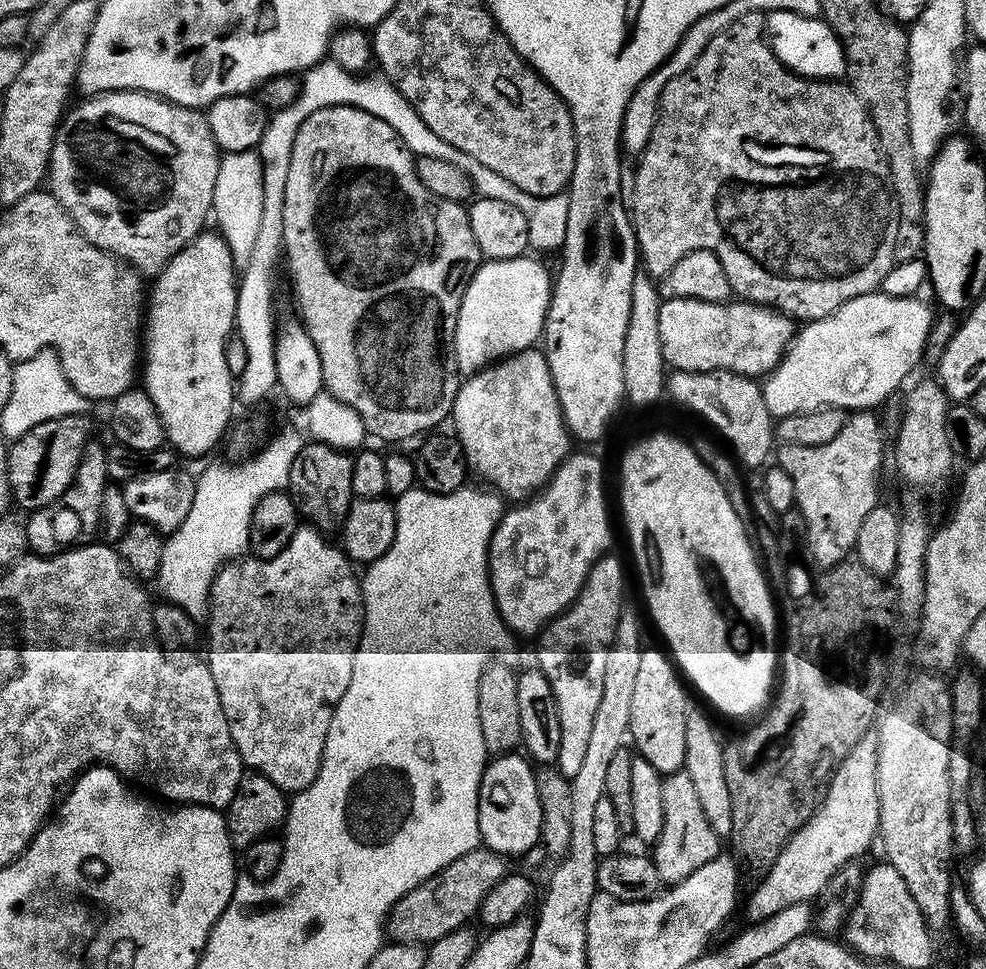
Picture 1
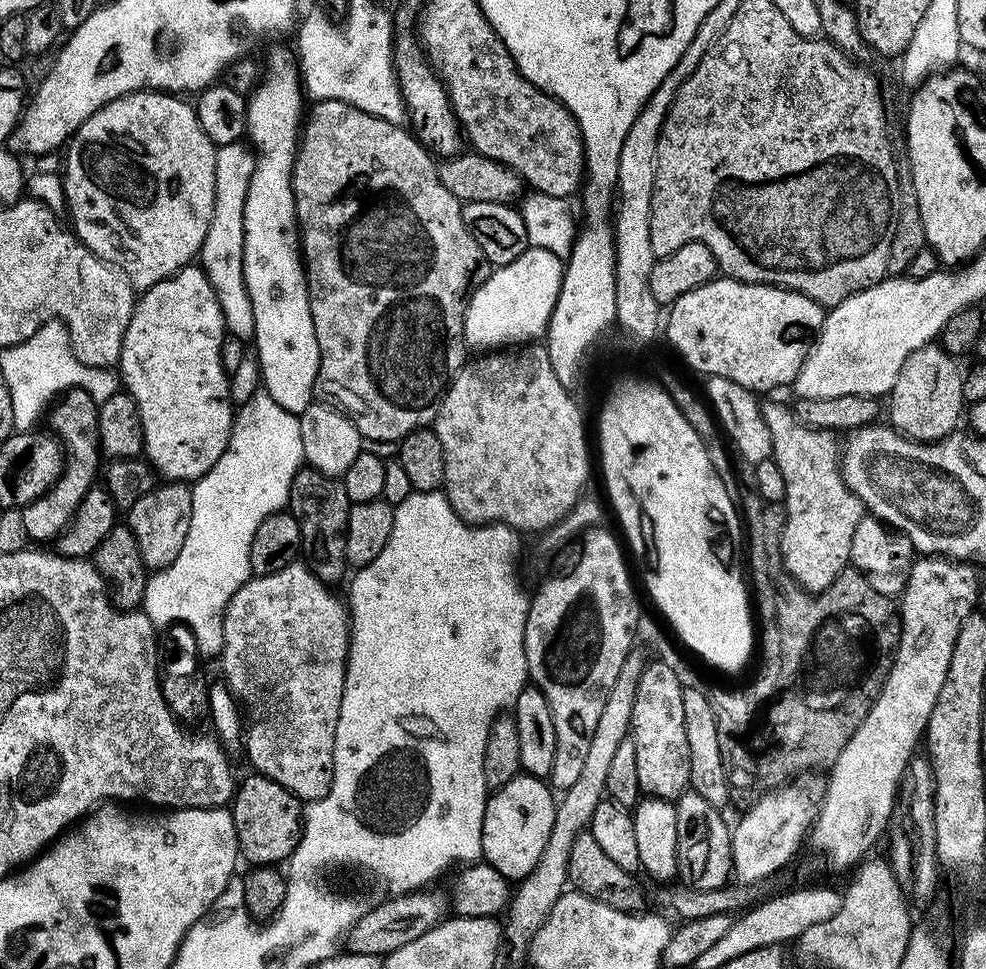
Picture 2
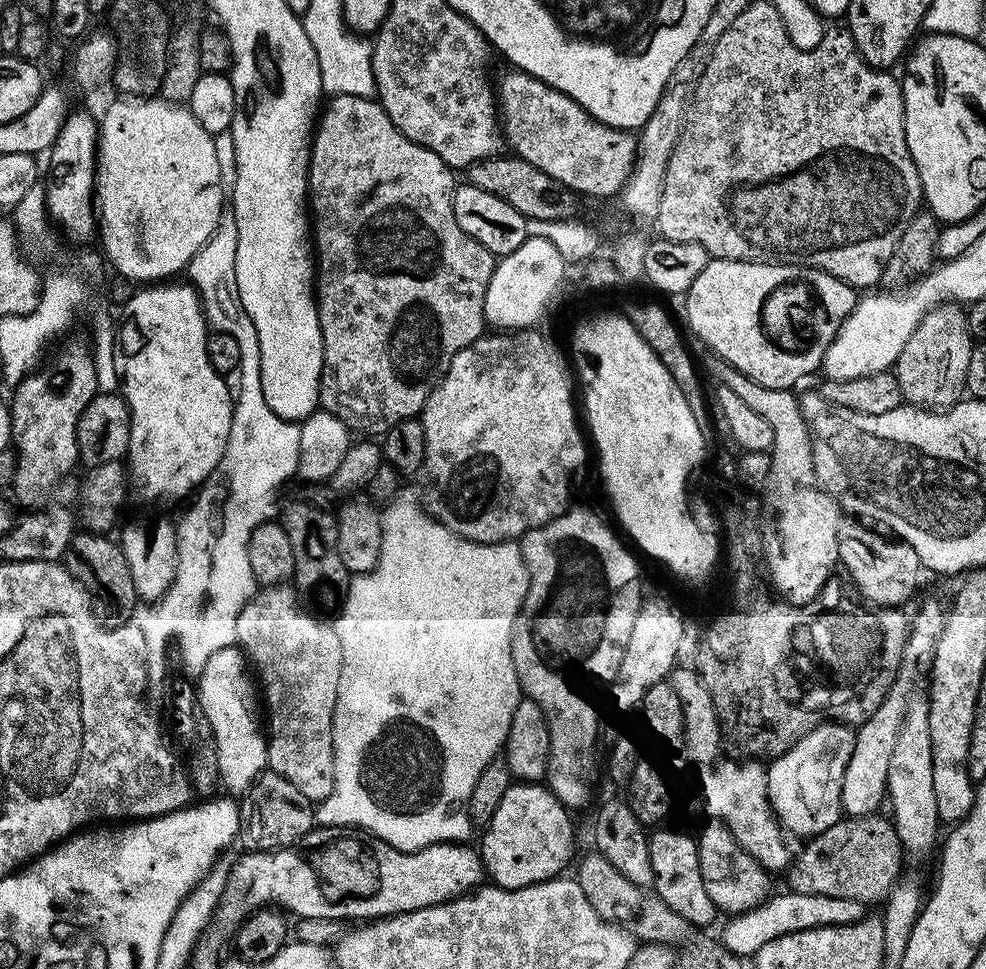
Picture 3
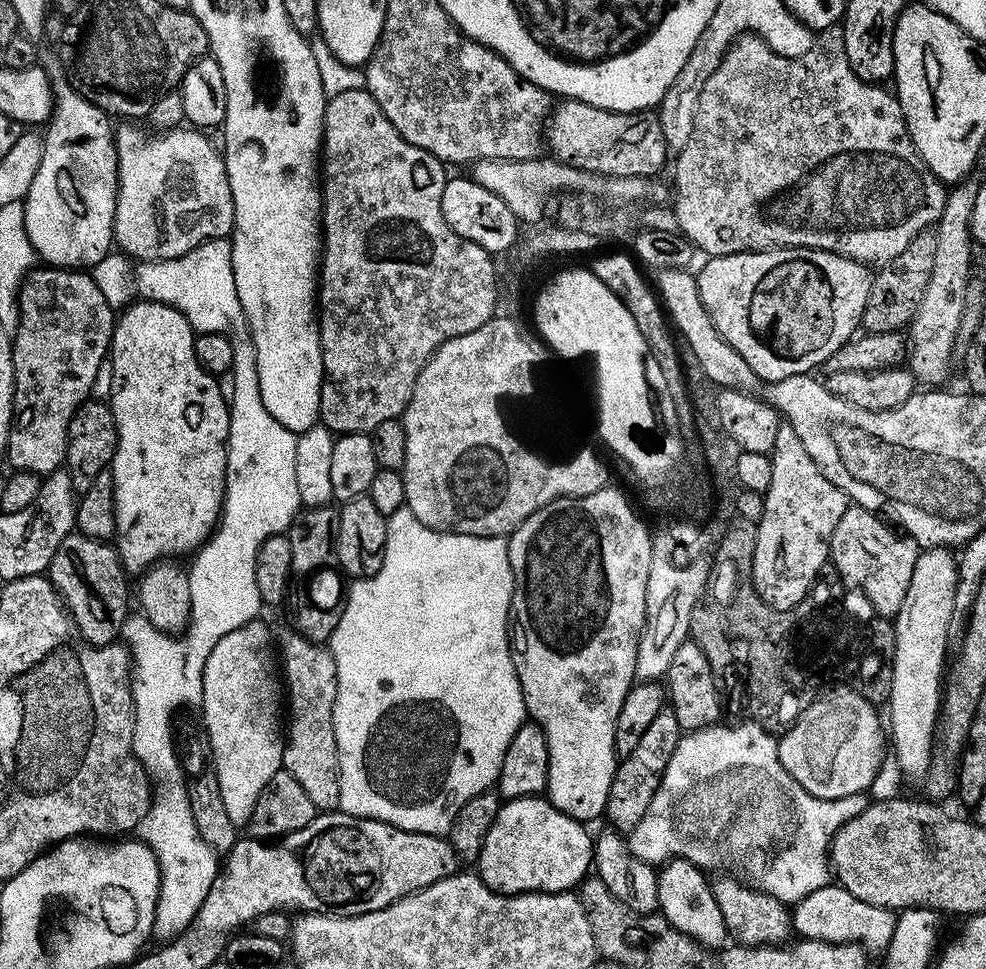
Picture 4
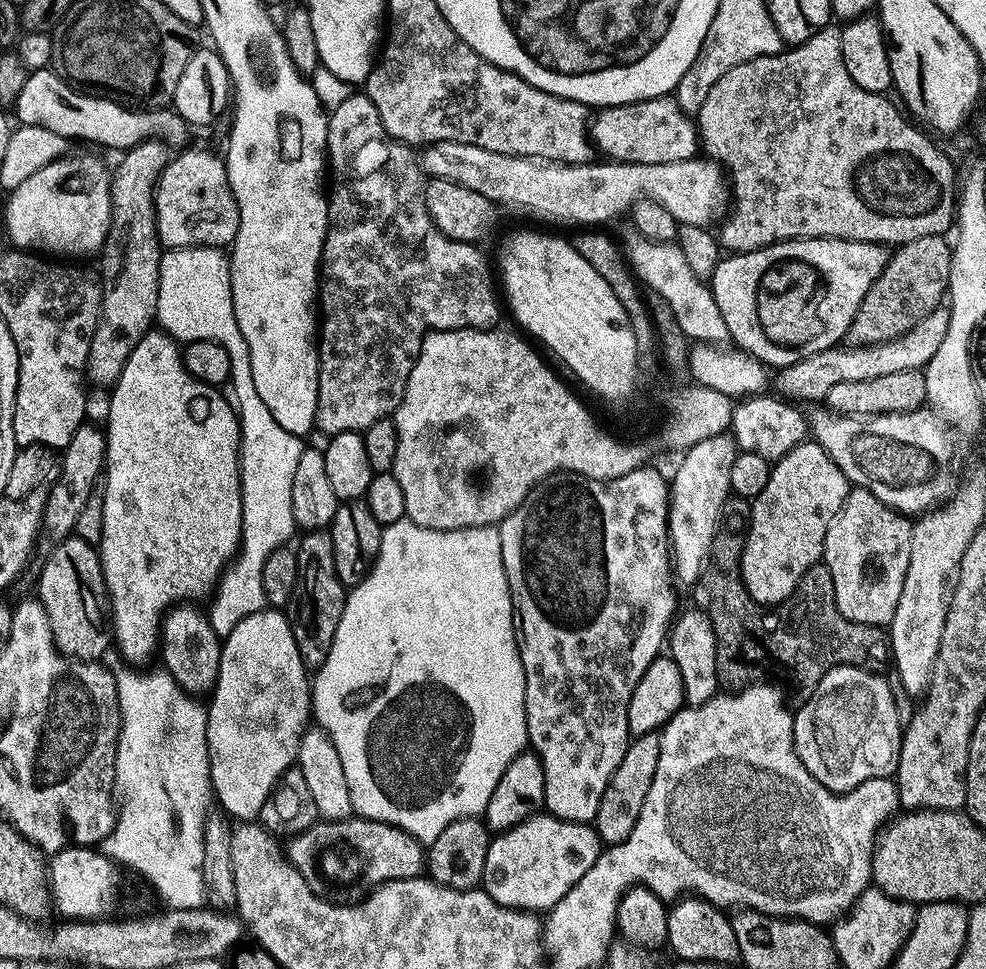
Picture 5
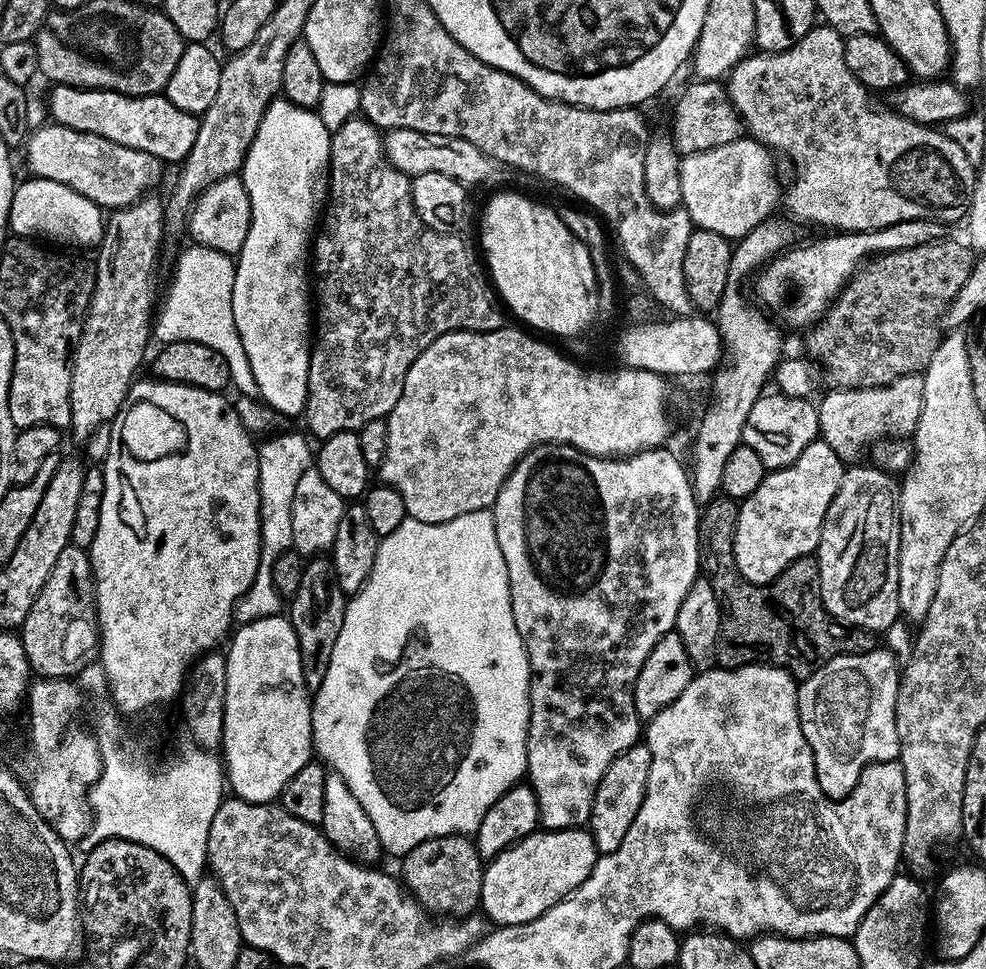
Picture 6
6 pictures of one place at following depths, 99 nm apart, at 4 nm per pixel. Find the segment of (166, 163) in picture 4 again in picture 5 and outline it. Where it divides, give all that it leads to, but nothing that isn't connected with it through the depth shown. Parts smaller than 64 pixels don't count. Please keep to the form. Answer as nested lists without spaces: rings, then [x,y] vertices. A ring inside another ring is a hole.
[[[191,148],[173,155],[160,175],[155,188],[157,234],[168,250],[197,246],[223,249],[236,239],[240,207],[228,181],[225,161],[212,152]]]

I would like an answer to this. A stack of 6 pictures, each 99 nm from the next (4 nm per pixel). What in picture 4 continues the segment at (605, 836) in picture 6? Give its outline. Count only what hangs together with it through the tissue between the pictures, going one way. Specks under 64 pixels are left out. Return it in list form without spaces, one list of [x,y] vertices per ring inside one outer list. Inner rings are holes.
[[[665,710],[650,722],[646,734],[638,741],[638,747],[629,756],[623,757],[616,765],[616,777],[612,780],[610,794],[606,798],[604,816],[611,827],[621,834],[633,832],[642,822],[646,810],[650,810],[650,800],[660,785],[660,776],[670,762],[670,754],[678,746],[682,733],[678,726],[678,718],[671,710]]]

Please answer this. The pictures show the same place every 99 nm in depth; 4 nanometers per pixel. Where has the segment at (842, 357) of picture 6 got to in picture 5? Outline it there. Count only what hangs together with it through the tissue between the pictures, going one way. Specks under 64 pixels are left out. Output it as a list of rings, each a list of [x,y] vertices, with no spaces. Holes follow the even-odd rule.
[[[943,235],[927,236],[901,244],[891,253],[880,277],[873,282],[858,306],[847,339],[853,345],[884,343],[906,334],[919,320],[942,304],[952,269],[952,248]]]

